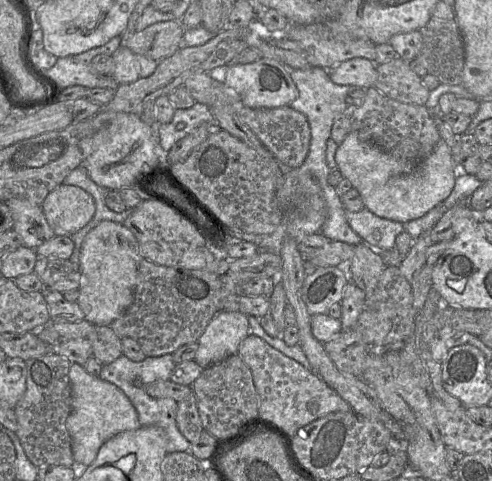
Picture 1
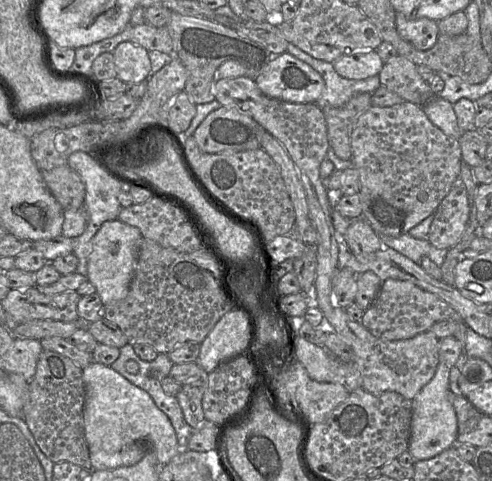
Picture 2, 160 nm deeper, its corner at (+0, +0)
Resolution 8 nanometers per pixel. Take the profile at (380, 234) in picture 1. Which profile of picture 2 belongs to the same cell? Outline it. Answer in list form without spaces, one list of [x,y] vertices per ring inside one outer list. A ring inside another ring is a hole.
[[[409,233],[398,237],[380,236],[384,248],[391,248],[420,265],[424,257],[441,266],[448,250],[435,248],[427,239],[416,239]]]

